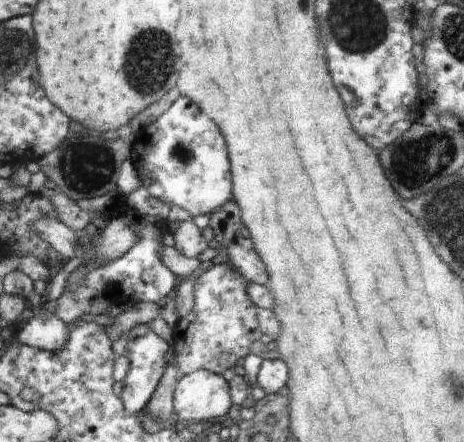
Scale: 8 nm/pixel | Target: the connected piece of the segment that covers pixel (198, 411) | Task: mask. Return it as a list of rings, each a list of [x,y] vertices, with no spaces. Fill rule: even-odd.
[[[209,370],[182,375],[173,394],[175,418],[186,424],[206,422],[230,412],[229,383]]]

